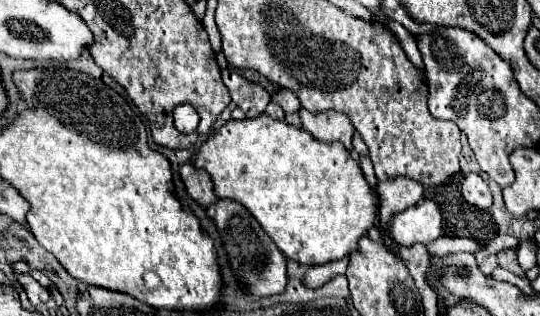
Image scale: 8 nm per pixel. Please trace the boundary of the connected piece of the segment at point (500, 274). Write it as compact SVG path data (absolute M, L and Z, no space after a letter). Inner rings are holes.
M495 267L495 269L491 271L491 277L493 277L493 279L497 279L497 281L509 281L509 283L513 283L513 285L521 281L521 277L519 277L519 275L515 275L515 273L507 271L507 269L501 269L501 267Z

